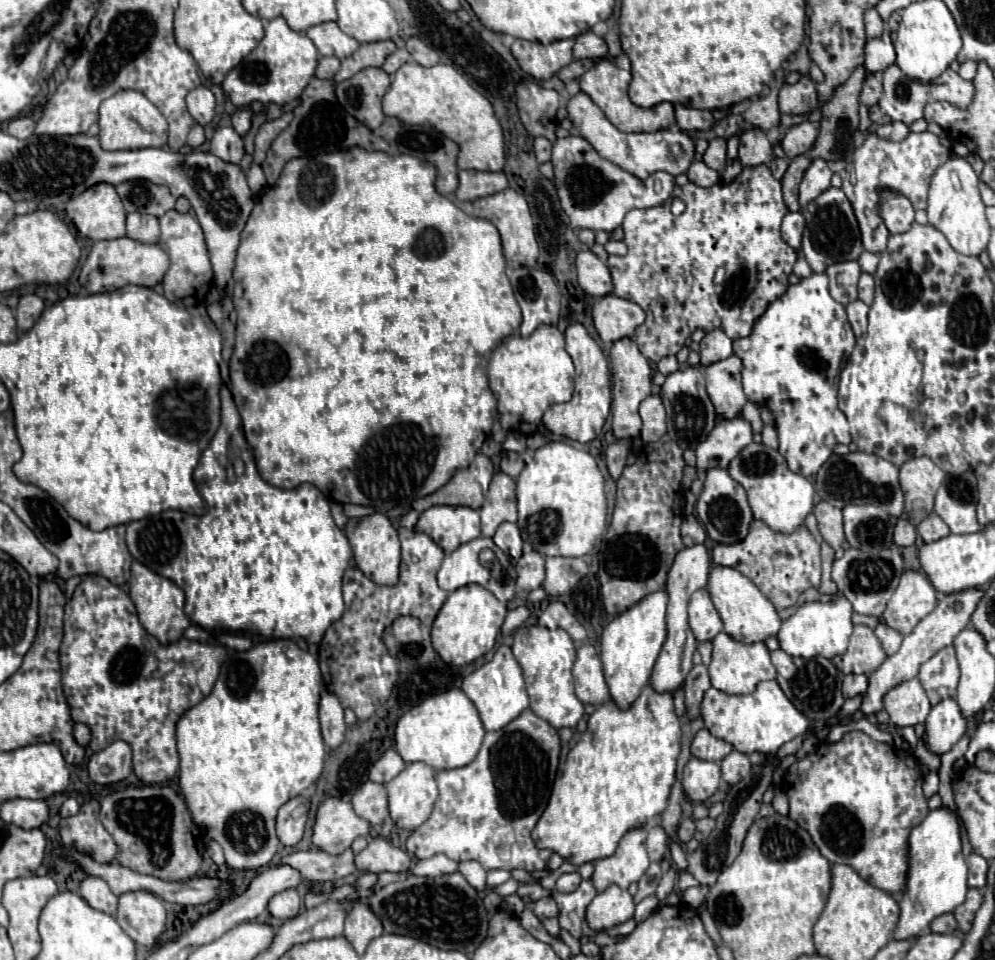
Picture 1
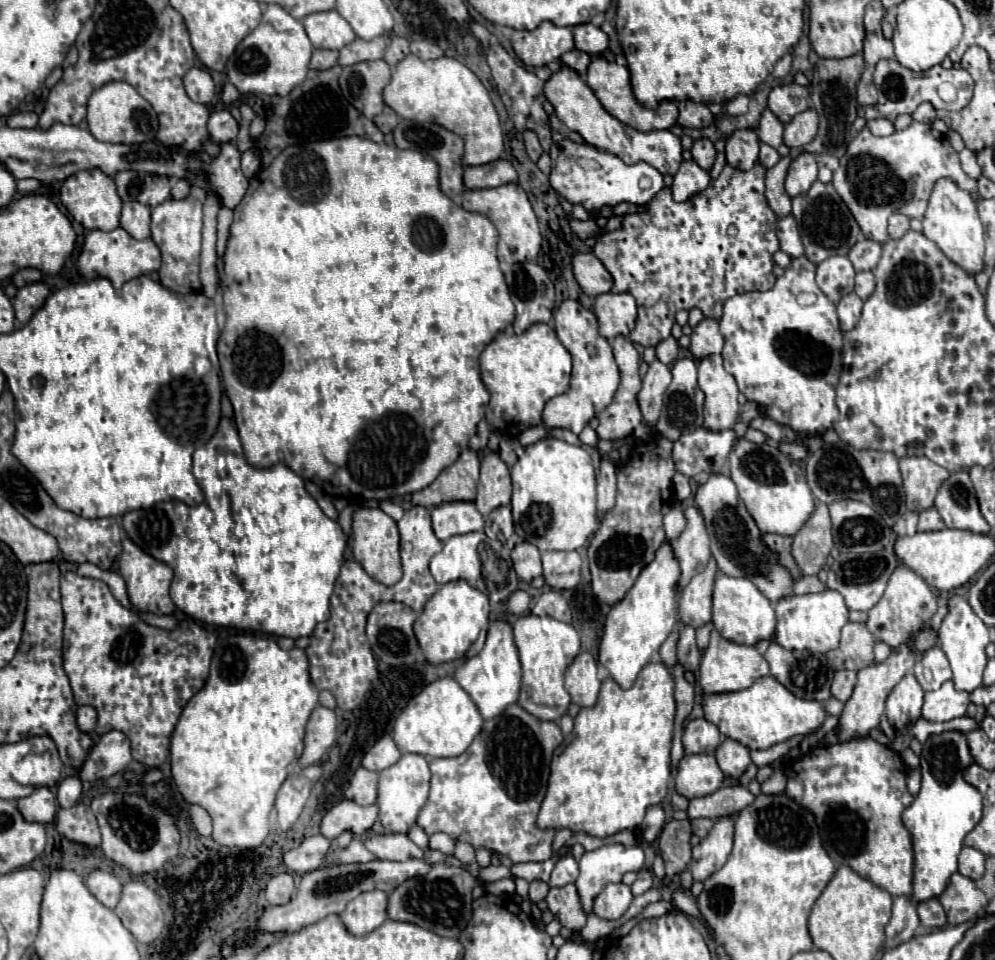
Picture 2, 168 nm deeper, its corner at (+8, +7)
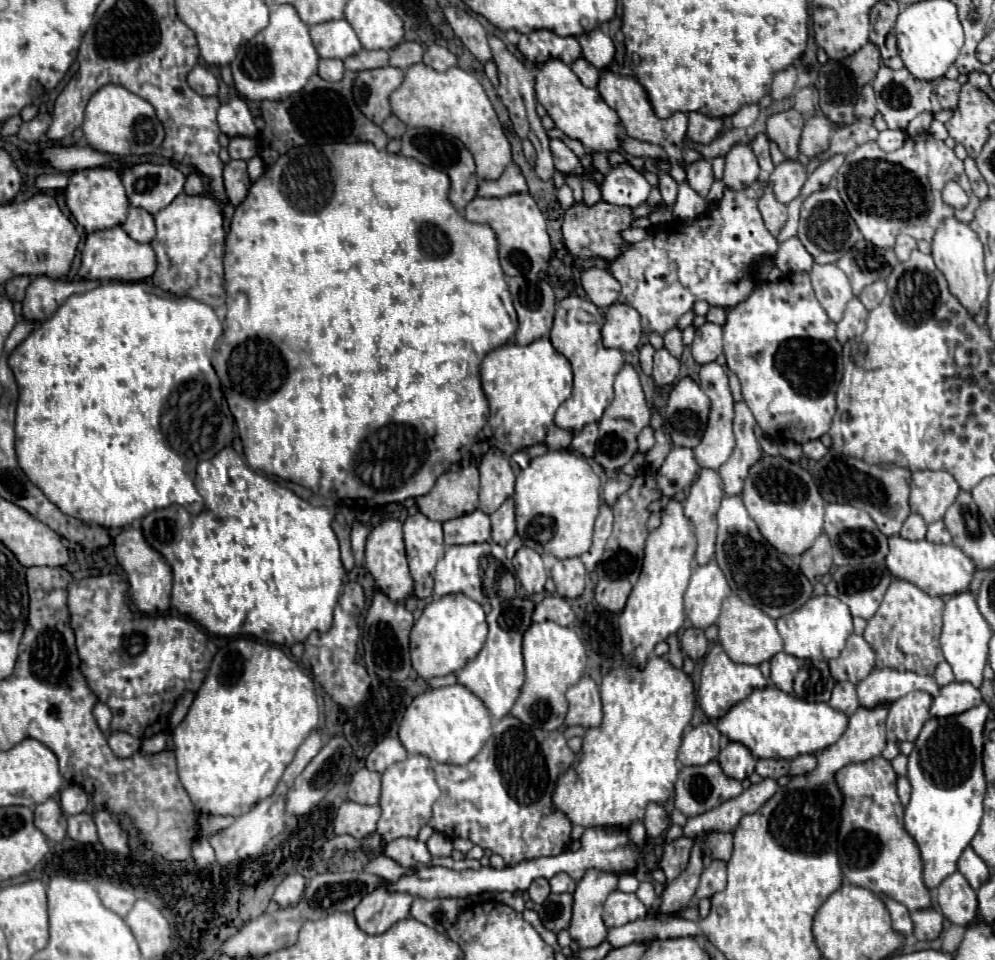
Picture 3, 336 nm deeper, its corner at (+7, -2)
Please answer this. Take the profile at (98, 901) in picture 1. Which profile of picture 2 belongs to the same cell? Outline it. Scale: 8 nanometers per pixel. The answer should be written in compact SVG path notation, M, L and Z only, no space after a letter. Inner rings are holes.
M94 871L86 877L86 885L90 887L90 891L94 893L94 897L104 903L106 907L114 909L116 903L120 901L120 893L122 893L122 883L112 875L112 873L104 873L104 871Z

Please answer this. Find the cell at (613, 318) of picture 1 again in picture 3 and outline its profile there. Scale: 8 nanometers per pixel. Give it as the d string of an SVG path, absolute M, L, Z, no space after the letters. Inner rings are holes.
M615 302L605 312L603 324L603 344L607 348L617 348L633 352L641 342L641 318L631 306Z

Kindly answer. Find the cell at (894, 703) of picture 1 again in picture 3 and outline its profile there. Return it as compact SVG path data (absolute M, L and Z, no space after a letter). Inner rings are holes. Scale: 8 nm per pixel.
M911 692L897 700L889 708L887 716L887 740L893 742L915 742L929 716L929 706L933 696L929 692Z

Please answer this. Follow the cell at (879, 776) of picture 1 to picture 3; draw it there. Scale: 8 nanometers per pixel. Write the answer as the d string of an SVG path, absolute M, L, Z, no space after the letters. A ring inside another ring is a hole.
M883 756L847 764L835 776L843 794L839 824L839 864L843 876L861 888L905 904L909 910L929 908L931 894L923 884L923 866L915 840L903 828L903 804L897 796L897 774Z

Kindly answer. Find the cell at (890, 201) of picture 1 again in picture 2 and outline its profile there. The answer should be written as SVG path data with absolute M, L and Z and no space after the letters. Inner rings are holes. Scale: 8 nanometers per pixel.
M894 213L888 219L888 233L892 239L900 239L906 231L910 231L910 219L906 215Z

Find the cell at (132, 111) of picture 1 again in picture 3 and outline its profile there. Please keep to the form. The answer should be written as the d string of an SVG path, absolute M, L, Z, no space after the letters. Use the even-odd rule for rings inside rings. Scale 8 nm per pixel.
M107 84L91 96L85 108L83 132L87 144L91 144L95 150L115 154L115 156L153 154L165 138L163 124L159 122L155 108L147 100L135 96L133 92L117 84Z

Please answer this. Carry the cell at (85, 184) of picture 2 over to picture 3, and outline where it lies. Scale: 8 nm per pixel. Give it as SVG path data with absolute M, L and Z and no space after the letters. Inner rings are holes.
M89 168L73 172L65 190L65 202L77 224L83 226L87 232L121 226L129 210L125 188L121 184L121 174L111 168Z

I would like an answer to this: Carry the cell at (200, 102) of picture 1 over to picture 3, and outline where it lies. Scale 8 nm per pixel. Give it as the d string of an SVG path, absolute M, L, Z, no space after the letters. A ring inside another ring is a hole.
M197 64L189 72L187 82L201 96L215 96L217 94L217 78L205 66L201 66L201 64Z

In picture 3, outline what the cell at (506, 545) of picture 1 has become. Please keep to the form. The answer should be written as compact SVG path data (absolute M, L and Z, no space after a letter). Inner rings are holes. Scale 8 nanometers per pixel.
M509 498L497 512L491 514L491 540L499 546L507 546L507 542L513 536L515 536L515 506L513 498Z

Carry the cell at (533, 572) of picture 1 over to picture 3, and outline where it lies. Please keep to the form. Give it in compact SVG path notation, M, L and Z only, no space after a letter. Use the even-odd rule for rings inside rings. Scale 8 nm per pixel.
M527 546L519 548L513 558L513 566L515 566L515 576L527 594L541 594L545 590L547 572L541 556L535 550Z

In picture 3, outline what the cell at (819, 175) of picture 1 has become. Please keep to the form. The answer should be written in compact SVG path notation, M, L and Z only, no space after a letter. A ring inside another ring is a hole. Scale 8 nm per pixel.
M785 160L783 164L775 166L775 172L769 176L769 184L773 186L775 198L783 204L789 204L801 194L805 180L807 170L799 160Z

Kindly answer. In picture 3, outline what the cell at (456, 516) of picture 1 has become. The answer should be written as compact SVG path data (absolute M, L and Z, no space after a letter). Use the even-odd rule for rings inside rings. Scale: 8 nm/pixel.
M481 510L471 514L463 514L459 518L451 518L443 522L445 544L473 544L473 542L487 542L491 538L491 524L489 516Z

